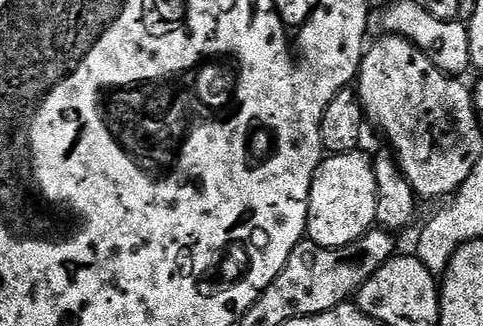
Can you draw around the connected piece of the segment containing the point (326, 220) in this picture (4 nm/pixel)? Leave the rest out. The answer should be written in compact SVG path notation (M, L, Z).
M357 148L345 154L328 154L314 172L308 201L307 241L322 248L342 248L354 244L368 230L376 226L376 185L374 184L373 159Z

